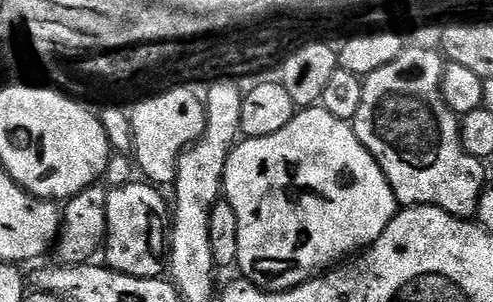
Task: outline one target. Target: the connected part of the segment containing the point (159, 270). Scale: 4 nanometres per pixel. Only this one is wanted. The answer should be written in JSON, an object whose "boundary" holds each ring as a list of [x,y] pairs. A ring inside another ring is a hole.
{"boundary":[[[133,180],[124,186],[110,188],[107,191],[108,224],[104,260],[111,270],[124,275],[156,278],[161,277],[166,268],[163,260],[168,244],[170,206],[155,185],[141,181]]]}

